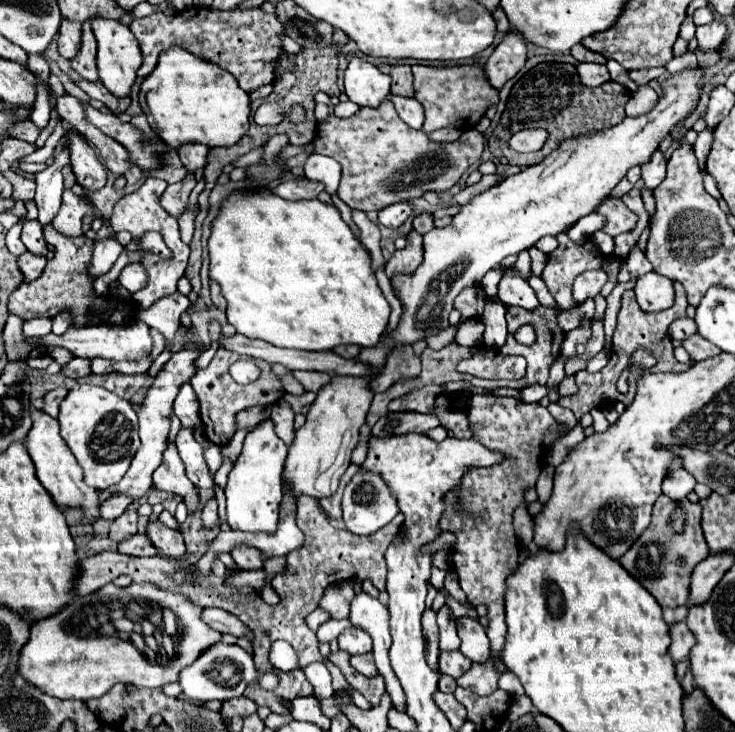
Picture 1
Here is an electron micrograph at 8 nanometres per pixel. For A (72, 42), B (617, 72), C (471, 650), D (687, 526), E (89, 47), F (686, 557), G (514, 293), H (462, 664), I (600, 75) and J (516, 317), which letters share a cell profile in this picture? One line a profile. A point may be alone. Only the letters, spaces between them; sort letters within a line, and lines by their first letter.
A
B
C
D F
E
G
H
I
J

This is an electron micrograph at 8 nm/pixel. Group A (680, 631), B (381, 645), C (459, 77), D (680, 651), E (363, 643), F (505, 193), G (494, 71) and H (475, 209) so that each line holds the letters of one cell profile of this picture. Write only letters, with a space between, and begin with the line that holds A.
A D
B
C
E
F H
G

